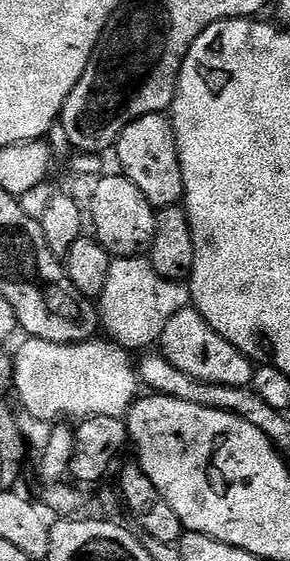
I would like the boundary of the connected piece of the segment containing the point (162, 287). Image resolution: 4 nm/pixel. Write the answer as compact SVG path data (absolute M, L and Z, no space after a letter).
M143 256L113 258L106 287L96 301L103 332L106 331L111 340L129 351L144 351L155 346L169 319L190 304L189 286L158 275L151 262Z

